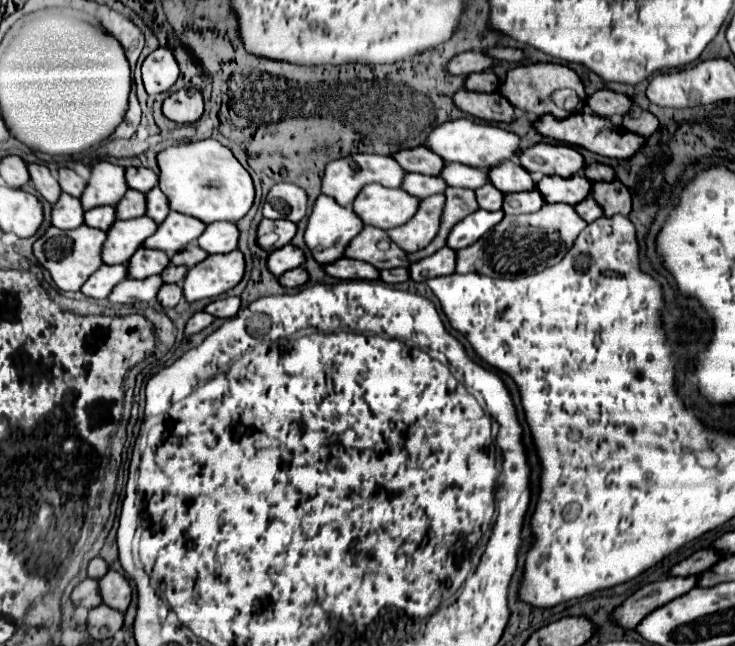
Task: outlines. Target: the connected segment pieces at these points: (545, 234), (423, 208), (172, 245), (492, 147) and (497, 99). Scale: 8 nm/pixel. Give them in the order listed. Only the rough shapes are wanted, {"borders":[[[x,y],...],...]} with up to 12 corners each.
{"borders":[[[570,204],[504,216],[456,272],[518,278],[564,258],[588,224]],[[444,194],[422,200],[416,216],[388,230],[404,252],[428,246],[440,230]],[[170,212],[144,246],[180,252],[206,224]],[[468,118],[428,136],[446,162],[494,168],[518,162],[518,134]],[[460,90],[454,102],[486,122],[512,122],[514,106],[500,92]]]}

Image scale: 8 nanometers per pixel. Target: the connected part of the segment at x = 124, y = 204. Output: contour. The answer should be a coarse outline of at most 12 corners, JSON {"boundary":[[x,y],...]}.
{"boundary":[[128,190],[116,206],[118,218],[146,214],[144,192]]}

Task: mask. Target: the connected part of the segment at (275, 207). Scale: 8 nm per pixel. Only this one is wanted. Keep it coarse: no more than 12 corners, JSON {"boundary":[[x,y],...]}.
{"boundary":[[276,184],[266,196],[264,218],[300,222],[308,194],[296,184]]}

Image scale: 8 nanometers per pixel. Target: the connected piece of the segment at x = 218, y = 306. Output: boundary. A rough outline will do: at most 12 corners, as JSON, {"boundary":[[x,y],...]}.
{"boundary":[[220,298],[206,306],[216,318],[232,318],[240,298]]}

